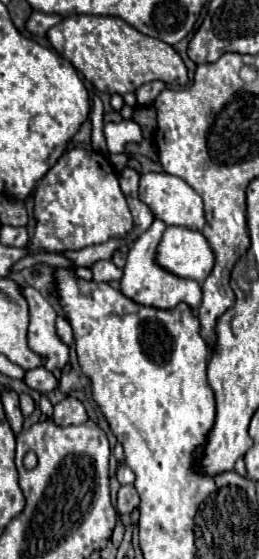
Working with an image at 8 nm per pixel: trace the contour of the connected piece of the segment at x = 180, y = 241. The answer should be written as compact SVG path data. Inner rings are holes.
M168 226L160 240L156 262L176 276L192 278L202 284L208 272L212 272L214 252L200 230Z

